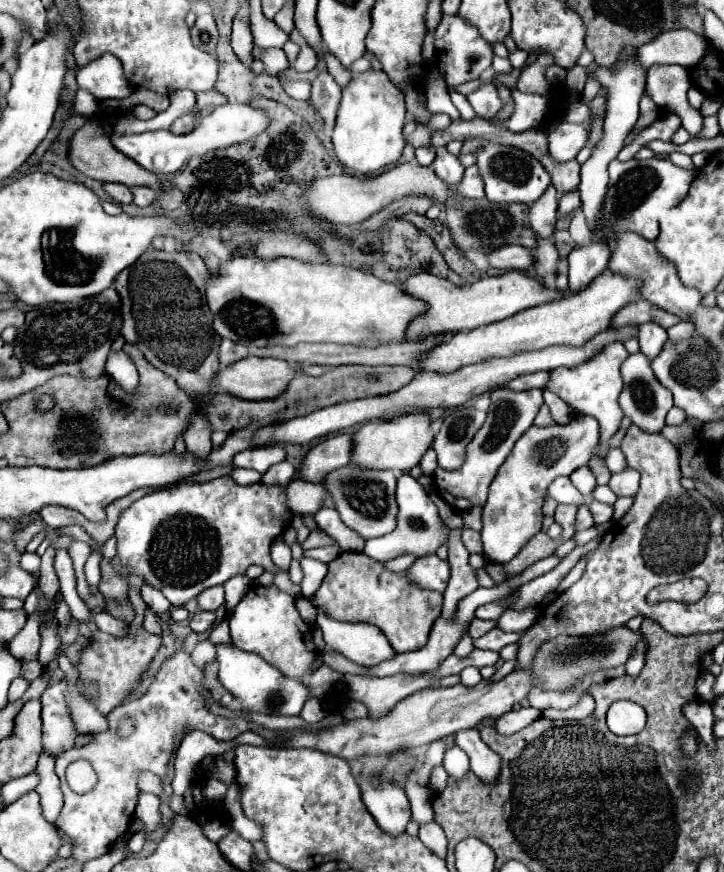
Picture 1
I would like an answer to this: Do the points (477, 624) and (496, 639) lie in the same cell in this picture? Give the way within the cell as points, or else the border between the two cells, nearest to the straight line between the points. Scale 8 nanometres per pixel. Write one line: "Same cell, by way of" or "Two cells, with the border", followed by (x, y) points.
Two cells, with the border (474, 640), (479, 639), (480, 637), (482, 637), (482, 635), (485, 635), (486, 633), (488, 633), (488, 631), (491, 631), (495, 626), (497, 626)

